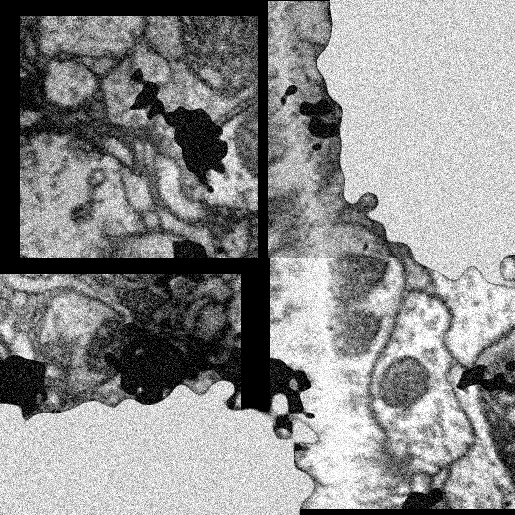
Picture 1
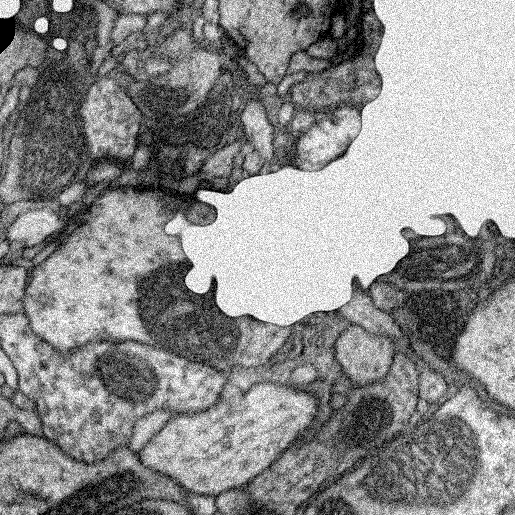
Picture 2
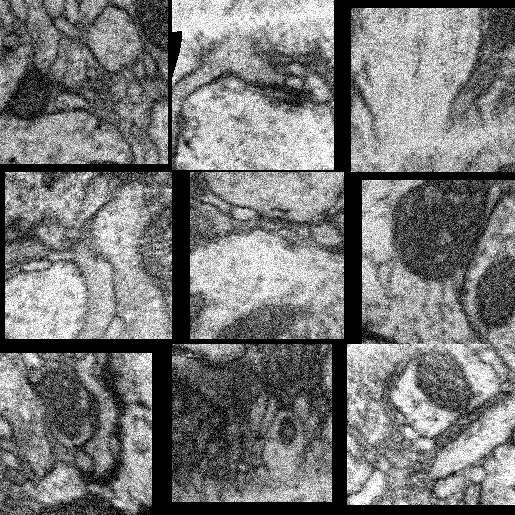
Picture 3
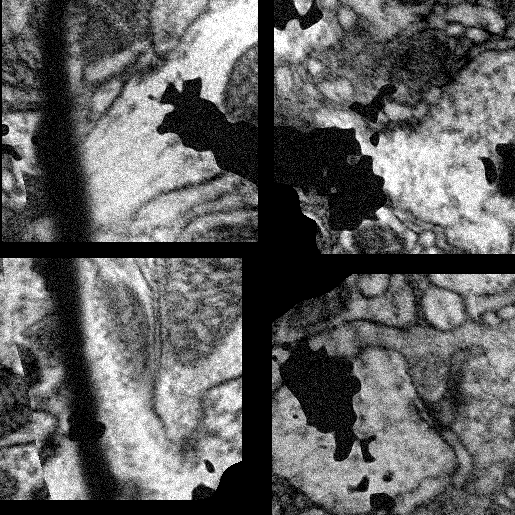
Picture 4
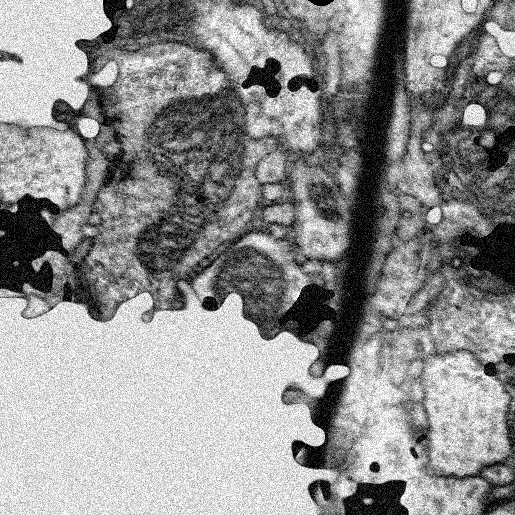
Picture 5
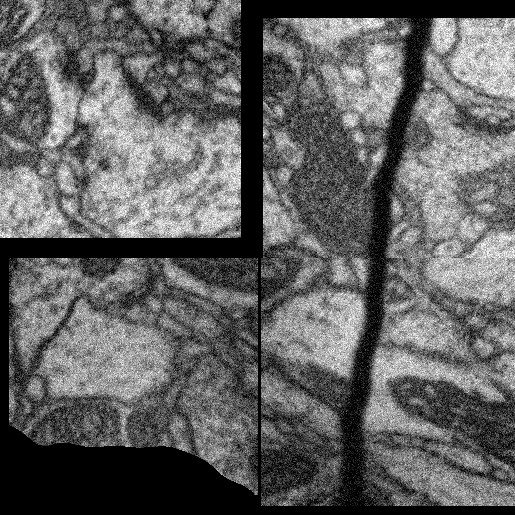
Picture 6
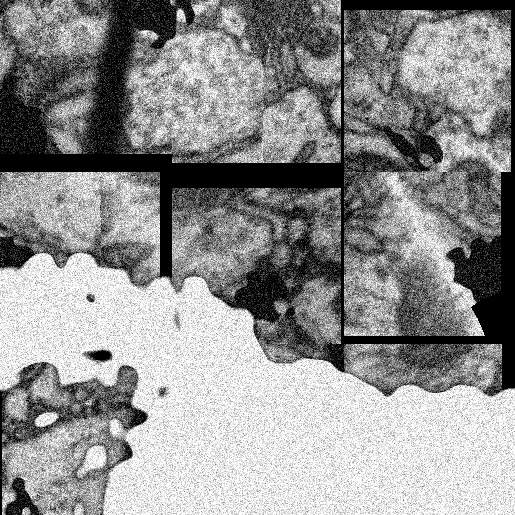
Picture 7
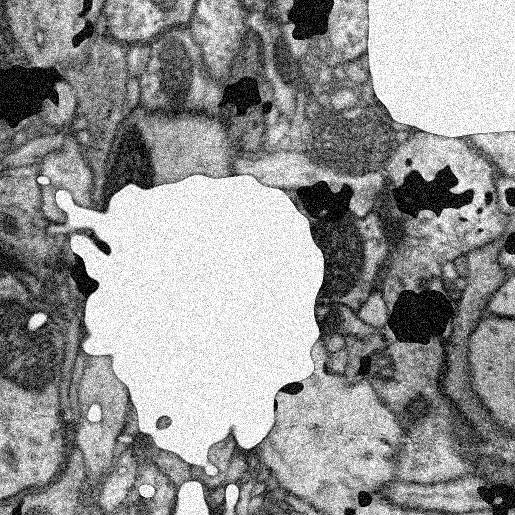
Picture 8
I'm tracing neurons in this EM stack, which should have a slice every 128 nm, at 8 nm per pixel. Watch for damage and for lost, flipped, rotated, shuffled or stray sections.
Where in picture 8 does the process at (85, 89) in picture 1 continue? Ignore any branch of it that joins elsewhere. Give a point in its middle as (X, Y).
(510, 300)

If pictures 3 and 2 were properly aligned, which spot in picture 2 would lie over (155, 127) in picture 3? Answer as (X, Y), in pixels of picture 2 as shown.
(258, 403)

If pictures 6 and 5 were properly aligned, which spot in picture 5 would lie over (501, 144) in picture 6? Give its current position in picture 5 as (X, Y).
(149, 162)

